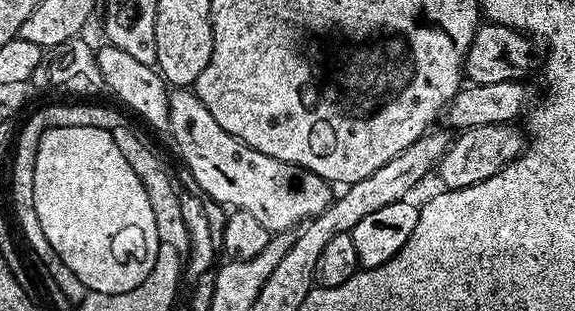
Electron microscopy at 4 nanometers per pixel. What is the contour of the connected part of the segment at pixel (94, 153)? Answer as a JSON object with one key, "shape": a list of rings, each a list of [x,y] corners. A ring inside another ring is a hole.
{"shape":[[[62,126],[54,127],[42,135],[34,159],[34,207],[38,207],[38,223],[42,223],[42,231],[46,235],[46,239],[50,239],[50,247],[54,247],[54,251],[58,251],[62,263],[66,263],[66,267],[70,267],[70,271],[74,271],[74,275],[78,275],[85,290],[93,293],[125,293],[138,287],[138,283],[142,283],[142,279],[146,279],[146,275],[150,275],[160,246],[158,227],[154,227],[154,211],[150,211],[150,199],[146,199],[146,187],[142,187],[138,175],[134,175],[134,167],[130,167],[130,163],[126,163],[126,158],[122,156],[122,150],[119,149],[118,143],[114,143],[111,129]]]}

